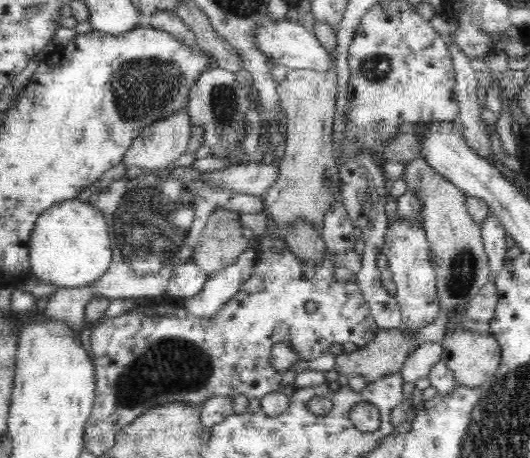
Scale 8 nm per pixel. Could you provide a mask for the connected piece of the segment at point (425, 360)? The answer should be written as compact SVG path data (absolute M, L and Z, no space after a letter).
M436 341L421 343L405 360L401 375L406 382L415 383L421 378L429 378L429 374L441 361L443 346Z

